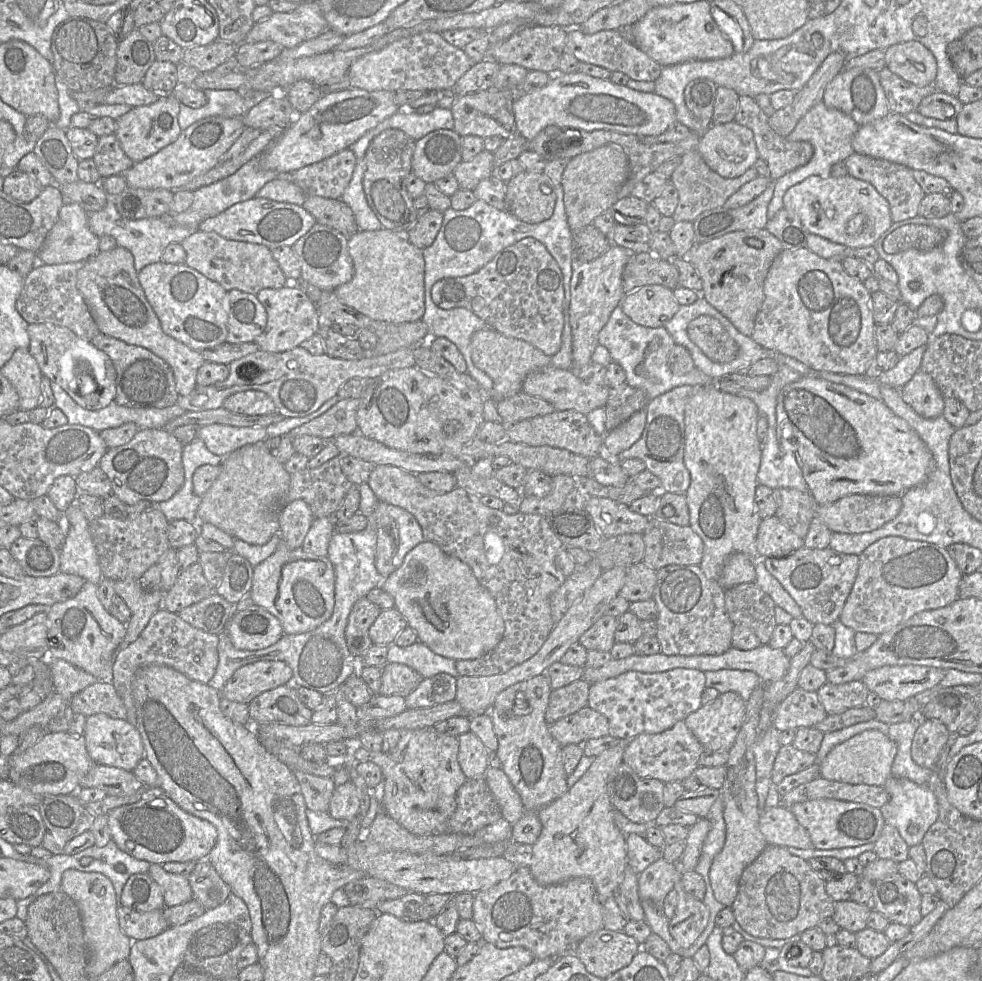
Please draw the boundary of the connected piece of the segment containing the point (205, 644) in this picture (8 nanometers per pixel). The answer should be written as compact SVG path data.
M164 608L159 609L139 637L118 652L113 663L111 683L124 703L127 711L126 720L136 726L132 680L137 670L148 665L164 665L181 672L189 679L207 683L213 677L218 665L218 642L217 634L193 627L182 620L177 613Z

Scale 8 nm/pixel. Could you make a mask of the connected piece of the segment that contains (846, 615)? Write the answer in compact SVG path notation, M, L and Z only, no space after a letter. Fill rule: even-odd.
M899 536L884 537L859 555L857 576L838 620L855 632L881 635L919 612L956 601L963 576L947 548Z

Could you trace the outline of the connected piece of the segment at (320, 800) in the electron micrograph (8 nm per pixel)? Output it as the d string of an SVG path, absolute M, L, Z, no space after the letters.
M301 770L292 771L299 782L307 808L328 812L330 799L336 788L333 777L320 777Z

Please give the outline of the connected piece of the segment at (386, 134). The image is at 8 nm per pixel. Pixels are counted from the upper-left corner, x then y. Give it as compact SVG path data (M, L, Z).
M387 129L370 143L365 156L363 189L369 207L384 229L405 234L418 219L413 199L406 189L406 180L412 172L415 140L399 129Z

